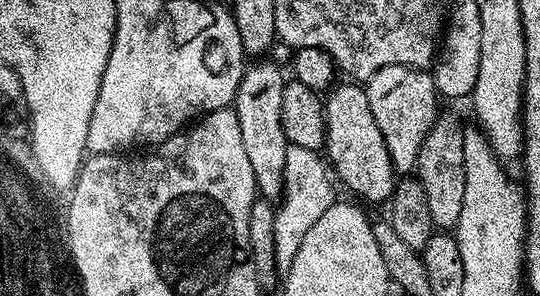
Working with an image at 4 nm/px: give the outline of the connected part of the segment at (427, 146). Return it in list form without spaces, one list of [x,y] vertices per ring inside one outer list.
[[[444,111],[435,120],[425,142],[421,146],[417,179],[425,186],[428,196],[429,214],[433,214],[436,229],[451,230],[461,218],[461,201],[465,198],[465,124],[453,113]]]

